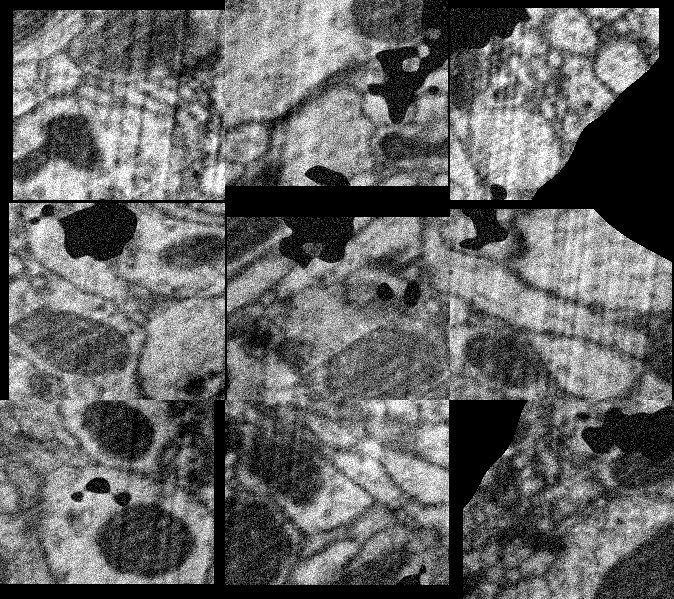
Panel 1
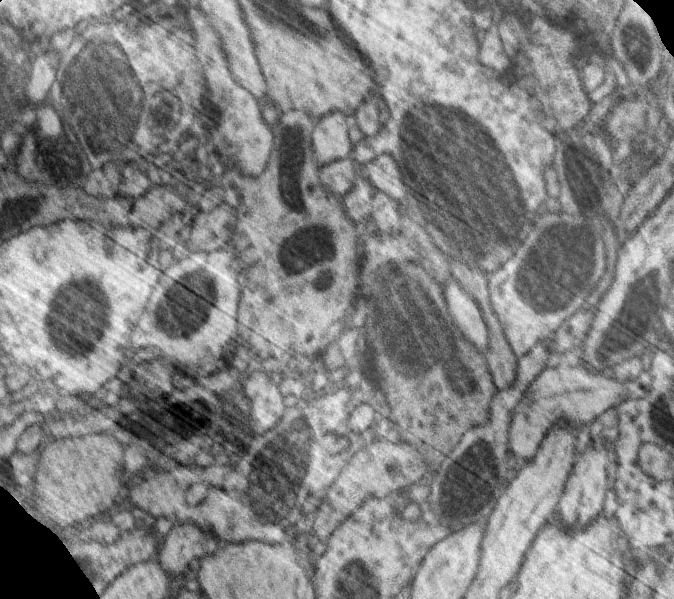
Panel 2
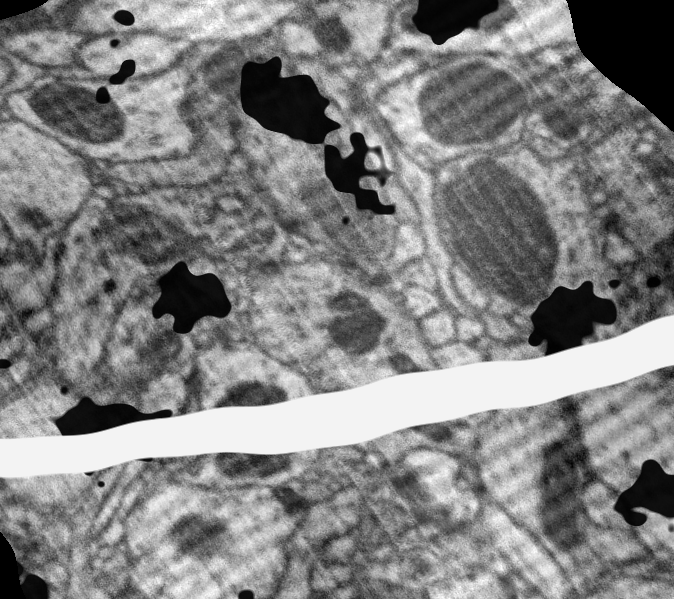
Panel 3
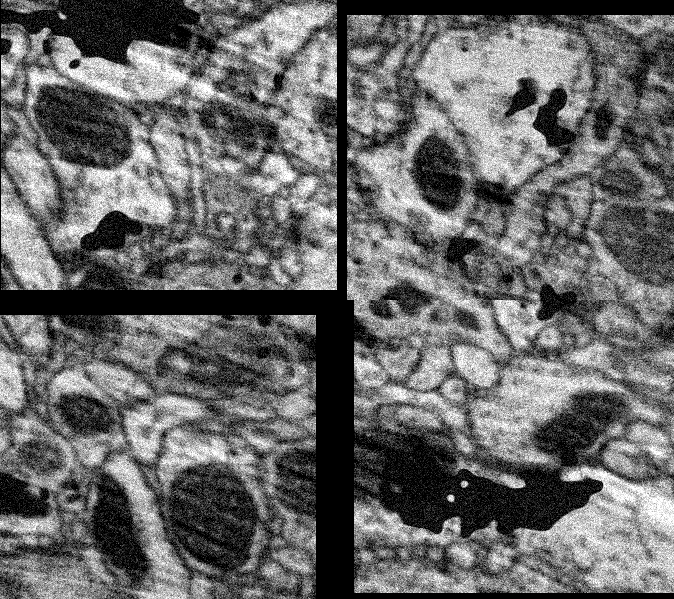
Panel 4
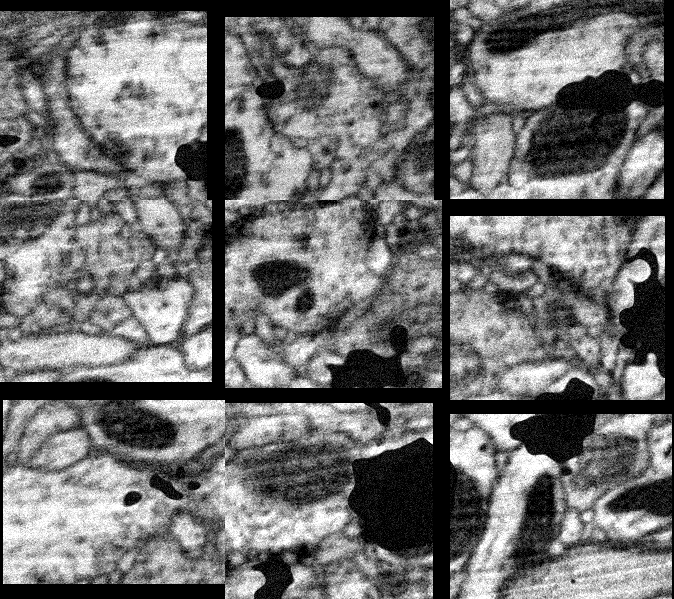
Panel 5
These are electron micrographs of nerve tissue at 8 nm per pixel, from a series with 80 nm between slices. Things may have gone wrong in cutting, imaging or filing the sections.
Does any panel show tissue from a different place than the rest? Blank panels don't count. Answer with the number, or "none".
none

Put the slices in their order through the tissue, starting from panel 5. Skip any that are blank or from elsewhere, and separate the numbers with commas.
5, 4, 3, 2, 1

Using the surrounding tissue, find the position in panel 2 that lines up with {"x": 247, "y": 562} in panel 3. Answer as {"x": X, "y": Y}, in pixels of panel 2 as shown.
{"x": 74, "y": 257}

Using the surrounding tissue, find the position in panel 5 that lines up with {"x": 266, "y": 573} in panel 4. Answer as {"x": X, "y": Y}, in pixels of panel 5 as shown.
{"x": 369, "y": 561}

